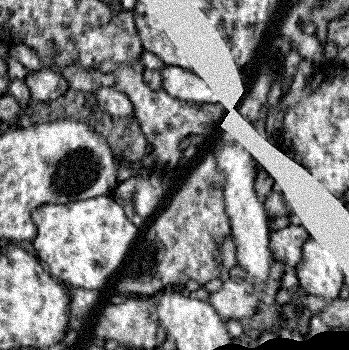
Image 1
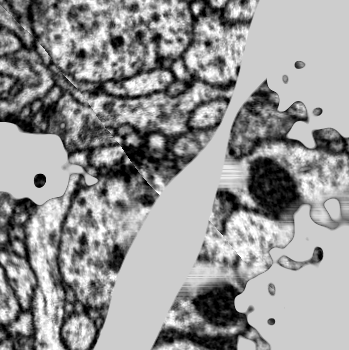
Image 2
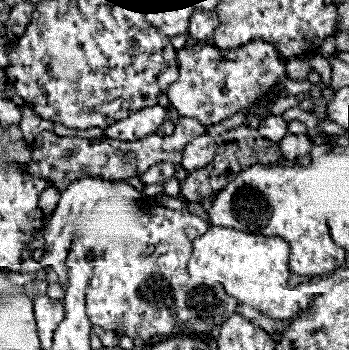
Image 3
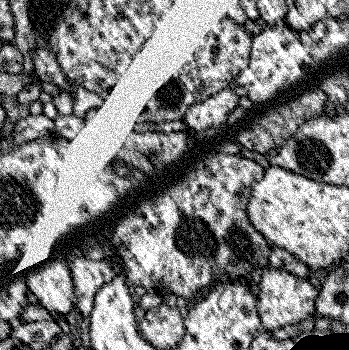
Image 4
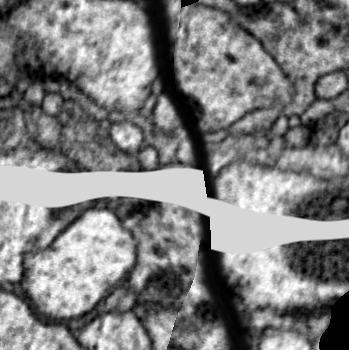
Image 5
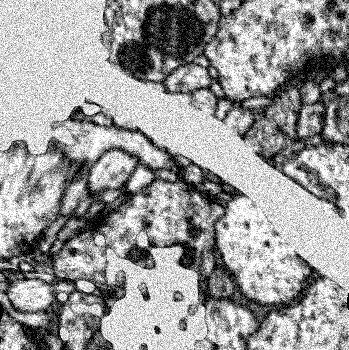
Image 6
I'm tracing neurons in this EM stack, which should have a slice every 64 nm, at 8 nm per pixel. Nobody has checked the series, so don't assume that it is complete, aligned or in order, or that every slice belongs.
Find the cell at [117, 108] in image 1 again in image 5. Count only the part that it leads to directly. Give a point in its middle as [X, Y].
[127, 139]

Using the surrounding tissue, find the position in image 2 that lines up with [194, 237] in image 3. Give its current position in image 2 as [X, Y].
[221, 216]

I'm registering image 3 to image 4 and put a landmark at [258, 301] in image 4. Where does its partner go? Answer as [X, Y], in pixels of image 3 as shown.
[214, 346]

